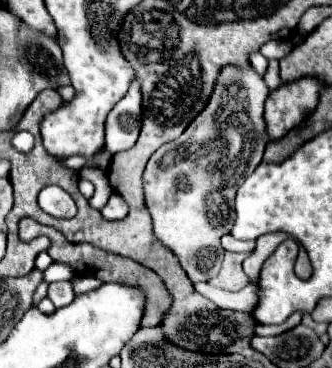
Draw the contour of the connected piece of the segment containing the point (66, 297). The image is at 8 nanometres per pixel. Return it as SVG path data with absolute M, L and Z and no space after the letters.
M53 282L53 284L49 284L47 296L53 300L53 304L55 304L57 308L71 304L73 298L75 298L73 288L71 288L71 282Z

